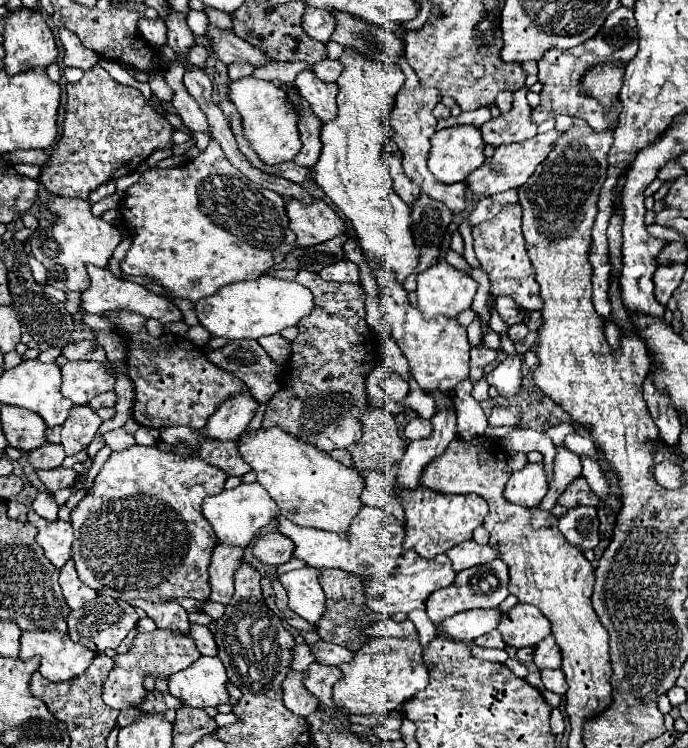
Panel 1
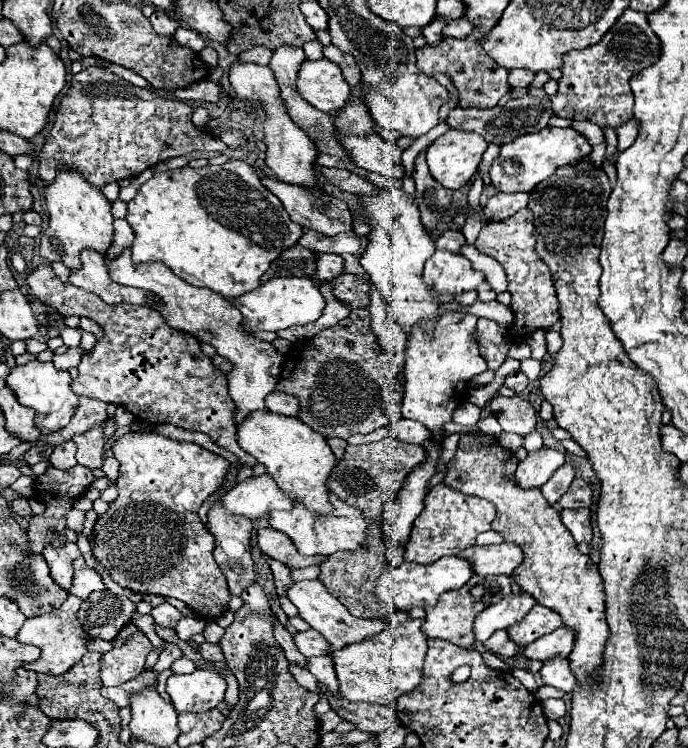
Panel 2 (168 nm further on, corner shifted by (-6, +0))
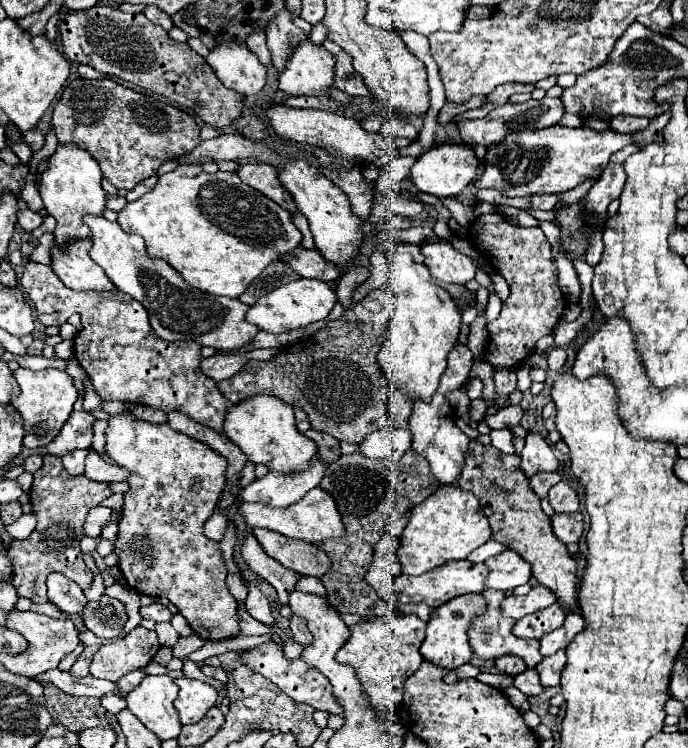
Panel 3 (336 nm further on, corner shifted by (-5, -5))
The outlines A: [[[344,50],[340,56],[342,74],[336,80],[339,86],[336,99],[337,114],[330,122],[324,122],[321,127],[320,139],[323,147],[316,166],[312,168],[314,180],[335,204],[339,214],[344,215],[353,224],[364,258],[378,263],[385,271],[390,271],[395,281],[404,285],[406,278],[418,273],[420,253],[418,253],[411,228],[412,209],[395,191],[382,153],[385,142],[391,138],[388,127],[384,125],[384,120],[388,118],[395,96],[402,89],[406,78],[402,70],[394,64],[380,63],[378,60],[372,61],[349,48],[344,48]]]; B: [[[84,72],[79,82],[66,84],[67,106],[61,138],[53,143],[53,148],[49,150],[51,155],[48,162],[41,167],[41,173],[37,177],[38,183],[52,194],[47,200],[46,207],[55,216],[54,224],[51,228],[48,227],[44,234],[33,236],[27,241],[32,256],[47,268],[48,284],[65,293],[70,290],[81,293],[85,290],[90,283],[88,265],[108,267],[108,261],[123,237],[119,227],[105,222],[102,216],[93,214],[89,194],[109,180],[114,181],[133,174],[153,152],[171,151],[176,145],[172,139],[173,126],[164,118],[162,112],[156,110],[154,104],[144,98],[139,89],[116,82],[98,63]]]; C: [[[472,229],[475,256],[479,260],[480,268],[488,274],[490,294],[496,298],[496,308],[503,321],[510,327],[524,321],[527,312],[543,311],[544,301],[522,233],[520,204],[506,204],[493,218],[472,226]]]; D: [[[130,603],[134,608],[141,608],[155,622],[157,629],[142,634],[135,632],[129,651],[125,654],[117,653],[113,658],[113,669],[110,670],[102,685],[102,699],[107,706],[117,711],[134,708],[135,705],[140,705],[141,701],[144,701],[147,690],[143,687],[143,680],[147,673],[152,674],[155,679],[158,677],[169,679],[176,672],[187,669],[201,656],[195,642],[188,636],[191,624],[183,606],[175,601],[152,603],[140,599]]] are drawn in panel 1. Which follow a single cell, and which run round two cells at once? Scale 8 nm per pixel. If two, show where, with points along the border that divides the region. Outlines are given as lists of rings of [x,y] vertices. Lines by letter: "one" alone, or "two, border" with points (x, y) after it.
A: one
B: two, border (52, 195), (62, 194), (67, 197), (87, 199)
C: two, border (496, 298), (500, 296), (511, 297), (526, 312)
D: two, border (157, 629), (169, 629), (180, 634), (187, 634)

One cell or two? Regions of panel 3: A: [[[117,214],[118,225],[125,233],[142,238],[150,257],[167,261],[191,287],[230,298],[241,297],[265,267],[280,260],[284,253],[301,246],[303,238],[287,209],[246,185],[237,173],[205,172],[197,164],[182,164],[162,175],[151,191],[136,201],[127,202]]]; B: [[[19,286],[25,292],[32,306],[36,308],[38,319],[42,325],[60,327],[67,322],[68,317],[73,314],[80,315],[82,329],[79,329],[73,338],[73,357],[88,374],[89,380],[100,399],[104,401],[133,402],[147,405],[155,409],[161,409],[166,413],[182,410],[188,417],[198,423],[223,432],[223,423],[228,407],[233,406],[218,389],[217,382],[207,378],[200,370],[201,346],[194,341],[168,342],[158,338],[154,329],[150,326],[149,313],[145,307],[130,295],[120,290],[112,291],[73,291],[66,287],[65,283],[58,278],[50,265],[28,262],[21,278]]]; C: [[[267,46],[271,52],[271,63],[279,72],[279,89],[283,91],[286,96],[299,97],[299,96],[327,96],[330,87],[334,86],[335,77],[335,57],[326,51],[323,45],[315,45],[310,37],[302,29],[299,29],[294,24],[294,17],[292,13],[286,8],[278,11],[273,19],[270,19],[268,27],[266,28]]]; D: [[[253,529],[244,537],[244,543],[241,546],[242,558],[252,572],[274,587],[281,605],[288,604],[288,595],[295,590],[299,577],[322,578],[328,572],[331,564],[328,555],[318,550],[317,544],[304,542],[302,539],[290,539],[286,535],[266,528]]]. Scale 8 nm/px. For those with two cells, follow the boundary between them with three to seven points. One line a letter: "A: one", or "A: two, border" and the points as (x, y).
A: one
B: one
C: two, border (308, 36), (290, 52), (284, 67), (279, 72)
D: two, border (251, 533), (265, 552), (300, 576)

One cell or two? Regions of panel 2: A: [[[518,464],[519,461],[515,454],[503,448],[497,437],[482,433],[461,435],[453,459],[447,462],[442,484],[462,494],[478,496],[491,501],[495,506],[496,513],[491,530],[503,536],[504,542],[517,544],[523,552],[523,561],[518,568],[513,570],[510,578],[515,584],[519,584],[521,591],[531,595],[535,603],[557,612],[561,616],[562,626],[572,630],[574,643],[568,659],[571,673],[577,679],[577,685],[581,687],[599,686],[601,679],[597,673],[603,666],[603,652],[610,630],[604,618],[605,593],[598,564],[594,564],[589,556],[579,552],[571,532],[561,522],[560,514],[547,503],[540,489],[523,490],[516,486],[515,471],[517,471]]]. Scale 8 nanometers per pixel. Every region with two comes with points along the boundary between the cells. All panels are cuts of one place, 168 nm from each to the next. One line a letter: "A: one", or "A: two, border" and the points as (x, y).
A: one

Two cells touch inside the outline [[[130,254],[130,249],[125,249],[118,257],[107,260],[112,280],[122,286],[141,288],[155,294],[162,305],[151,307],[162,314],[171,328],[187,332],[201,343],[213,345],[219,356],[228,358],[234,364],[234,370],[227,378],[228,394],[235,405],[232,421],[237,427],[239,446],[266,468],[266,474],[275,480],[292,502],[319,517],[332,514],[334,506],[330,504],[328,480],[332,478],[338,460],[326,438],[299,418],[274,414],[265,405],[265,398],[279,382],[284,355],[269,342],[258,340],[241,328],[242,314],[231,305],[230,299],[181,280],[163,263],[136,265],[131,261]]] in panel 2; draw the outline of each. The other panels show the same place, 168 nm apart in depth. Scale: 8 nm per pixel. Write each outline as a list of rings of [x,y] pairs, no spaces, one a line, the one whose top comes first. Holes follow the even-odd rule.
[[[125,249],[118,257],[107,260],[109,274],[114,282],[133,288],[141,288],[159,297],[162,305],[151,307],[162,314],[163,319],[174,330],[181,330],[195,336],[201,343],[213,345],[217,354],[228,358],[234,364],[234,370],[227,375],[228,394],[235,405],[233,419],[235,425],[243,422],[249,415],[268,411],[265,398],[279,382],[284,355],[272,344],[258,340],[241,328],[242,314],[231,305],[230,299],[212,290],[193,286],[178,278],[163,263],[136,265],[131,261],[130,249]]]
[[[270,411],[251,414],[236,427],[239,446],[266,468],[266,474],[275,480],[279,489],[283,490],[292,502],[302,505],[319,517],[332,514],[334,506],[330,504],[328,480],[332,478],[338,460],[335,459],[326,438],[297,417]]]

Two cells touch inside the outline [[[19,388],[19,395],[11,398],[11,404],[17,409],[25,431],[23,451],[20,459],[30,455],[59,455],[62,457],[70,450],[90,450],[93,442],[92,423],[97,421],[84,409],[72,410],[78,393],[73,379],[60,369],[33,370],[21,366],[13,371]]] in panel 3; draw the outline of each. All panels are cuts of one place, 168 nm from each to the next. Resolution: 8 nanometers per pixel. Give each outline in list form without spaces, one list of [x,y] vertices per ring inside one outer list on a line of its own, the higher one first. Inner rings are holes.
[[[21,366],[13,371],[19,388],[19,395],[11,398],[11,404],[17,409],[25,431],[23,448],[39,450],[46,447],[58,436],[60,430],[70,418],[72,407],[78,399],[73,379],[66,371],[60,369],[33,370]]]
[[[84,409],[72,411],[70,418],[58,433],[58,436],[46,447],[39,450],[28,450],[23,448],[20,459],[30,457],[30,455],[59,455],[62,457],[70,450],[90,450],[93,442],[92,423],[97,421],[92,414]]]

